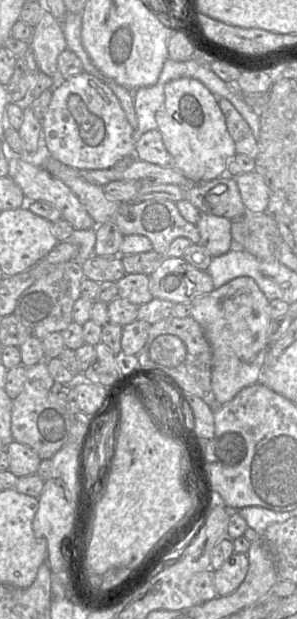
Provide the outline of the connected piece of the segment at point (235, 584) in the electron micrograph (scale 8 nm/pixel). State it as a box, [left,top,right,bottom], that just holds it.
[214,553,249,596]

